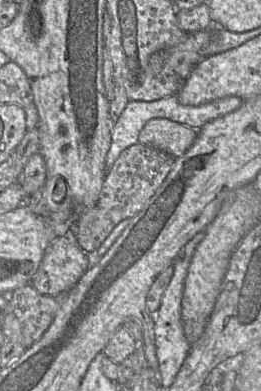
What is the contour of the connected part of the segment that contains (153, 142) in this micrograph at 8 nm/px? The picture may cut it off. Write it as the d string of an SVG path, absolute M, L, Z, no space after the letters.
M156 118L144 125L138 143L161 150L176 159L192 146L197 133L197 130L169 119Z

